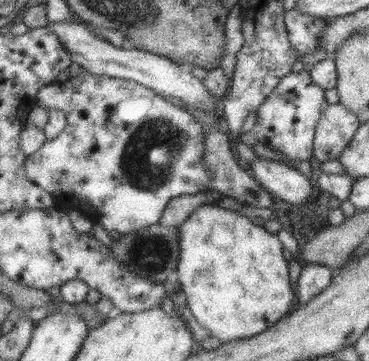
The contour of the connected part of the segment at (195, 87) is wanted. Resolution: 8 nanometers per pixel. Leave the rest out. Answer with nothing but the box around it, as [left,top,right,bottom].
[45,21,216,112]

